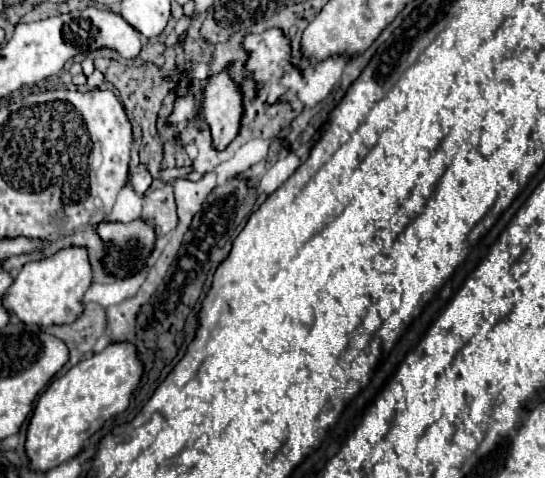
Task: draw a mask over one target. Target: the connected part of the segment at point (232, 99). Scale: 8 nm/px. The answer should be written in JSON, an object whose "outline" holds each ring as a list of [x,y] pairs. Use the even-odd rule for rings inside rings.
{"outline":[[[226,72],[204,80],[200,112],[210,126],[214,146],[224,150],[236,138],[242,116],[240,92]]]}

